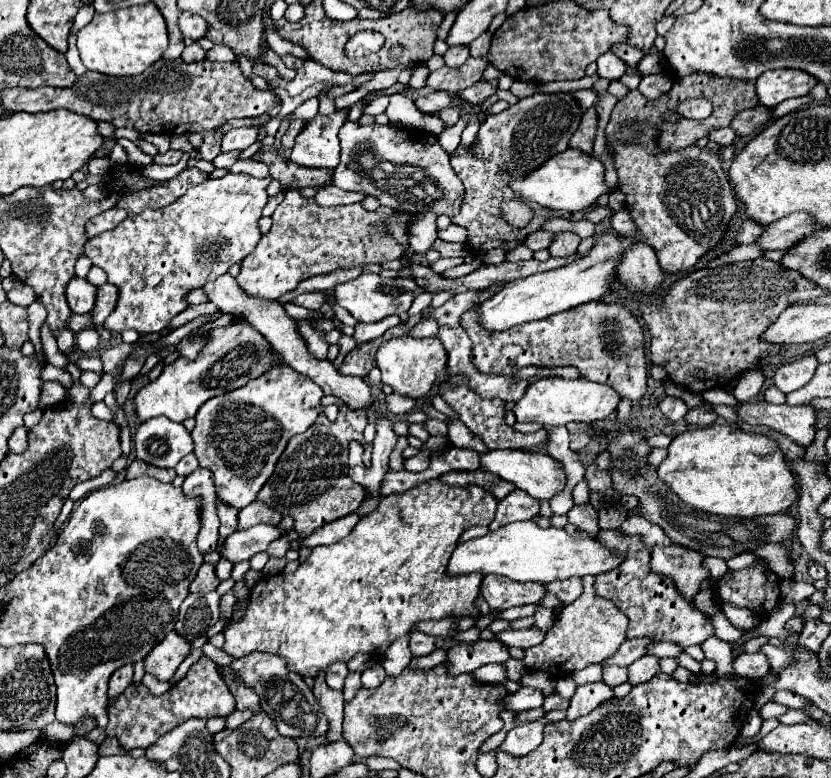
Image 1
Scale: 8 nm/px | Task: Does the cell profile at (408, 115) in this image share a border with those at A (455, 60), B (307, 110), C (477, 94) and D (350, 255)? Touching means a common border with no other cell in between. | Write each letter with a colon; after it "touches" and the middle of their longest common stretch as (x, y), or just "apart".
A: apart
B: apart
C: apart
D: apart

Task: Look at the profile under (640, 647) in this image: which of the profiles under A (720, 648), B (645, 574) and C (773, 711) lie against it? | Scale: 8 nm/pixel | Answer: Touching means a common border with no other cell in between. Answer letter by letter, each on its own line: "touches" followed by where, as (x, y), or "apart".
A: apart
B: touches (642, 636)
C: apart

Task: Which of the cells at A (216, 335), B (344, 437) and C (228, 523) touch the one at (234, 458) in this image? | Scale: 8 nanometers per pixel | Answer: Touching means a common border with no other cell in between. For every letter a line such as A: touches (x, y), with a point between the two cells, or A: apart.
A: touches (234, 389)
B: touches (283, 451)
C: touches (228, 505)

